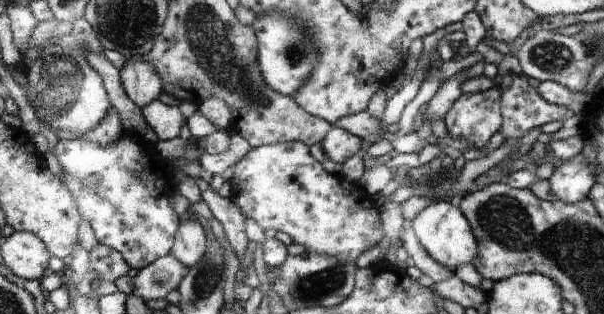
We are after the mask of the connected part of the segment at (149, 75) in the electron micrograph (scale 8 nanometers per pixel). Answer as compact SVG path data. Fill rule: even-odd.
M129 60L120 68L120 78L128 98L140 108L155 102L161 95L161 80L152 63L147 60Z

